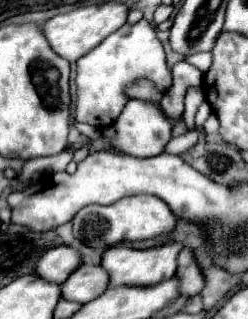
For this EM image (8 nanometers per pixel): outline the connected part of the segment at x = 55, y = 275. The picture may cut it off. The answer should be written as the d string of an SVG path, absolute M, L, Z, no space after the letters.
M56 246L40 258L36 272L48 282L62 284L66 282L66 276L70 276L70 272L74 272L74 268L78 268L80 264L82 264L82 254L78 250L70 246Z

